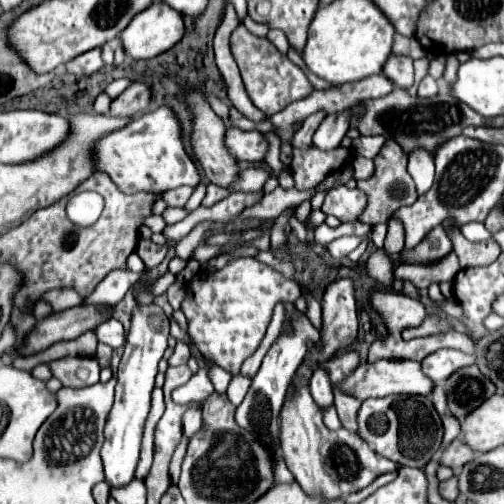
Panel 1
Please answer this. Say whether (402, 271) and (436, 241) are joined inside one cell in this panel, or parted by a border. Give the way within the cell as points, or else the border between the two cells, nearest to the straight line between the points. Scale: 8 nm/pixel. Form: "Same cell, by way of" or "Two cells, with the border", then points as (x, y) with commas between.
Two cells, with the border (399, 262), (414, 264), (439, 261), (453, 250)

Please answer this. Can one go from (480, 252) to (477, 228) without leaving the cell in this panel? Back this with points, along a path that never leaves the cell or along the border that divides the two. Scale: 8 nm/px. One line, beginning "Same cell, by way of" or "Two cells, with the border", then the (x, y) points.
Two cells, with the border (459, 230), (462, 232), (462, 235), (464, 235), (464, 237), (468, 241), (471, 241), (472, 243), (486, 242), (488, 239), (492, 238)

